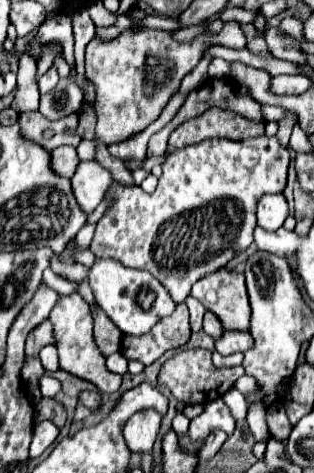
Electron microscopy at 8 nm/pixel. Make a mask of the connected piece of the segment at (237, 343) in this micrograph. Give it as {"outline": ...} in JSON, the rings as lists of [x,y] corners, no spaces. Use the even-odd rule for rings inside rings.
{"outline":[[[224,331],[220,339],[216,339],[216,349],[220,355],[232,355],[236,351],[248,351],[254,345],[254,339],[248,331]]]}

